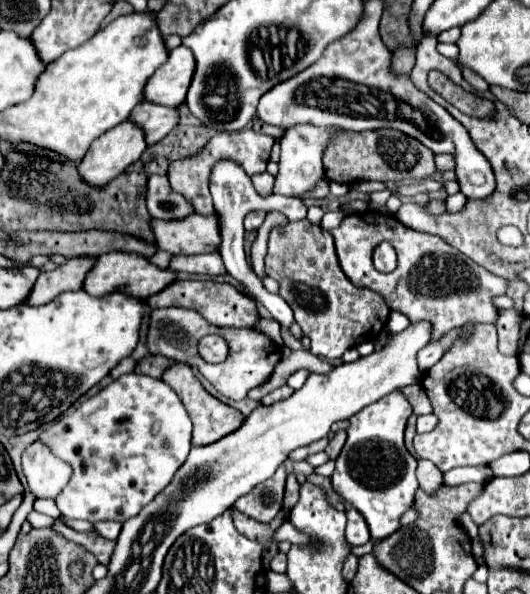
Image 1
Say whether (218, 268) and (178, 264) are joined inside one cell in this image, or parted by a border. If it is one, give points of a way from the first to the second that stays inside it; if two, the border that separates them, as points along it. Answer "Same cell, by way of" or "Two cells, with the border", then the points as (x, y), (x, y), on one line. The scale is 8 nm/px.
Same cell, by way of (198, 259)

